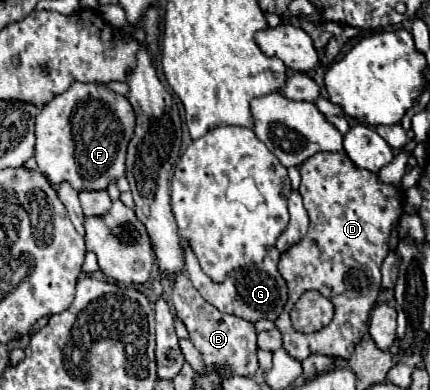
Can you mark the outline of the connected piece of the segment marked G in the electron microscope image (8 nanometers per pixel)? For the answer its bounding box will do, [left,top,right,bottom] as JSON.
[180,239,288,323]

